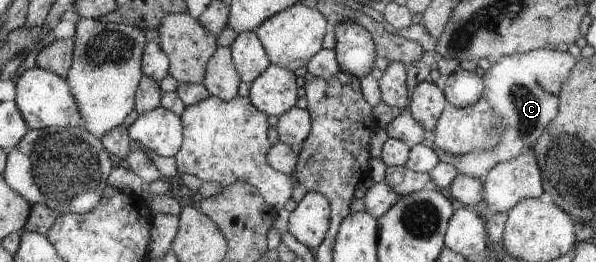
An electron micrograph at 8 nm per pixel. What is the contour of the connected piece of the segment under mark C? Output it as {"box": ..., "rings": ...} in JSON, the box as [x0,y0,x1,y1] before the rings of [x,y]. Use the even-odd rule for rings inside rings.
{"box":[424,48,578,178],"rings":[[[542,48],[525,54],[514,54],[502,58],[490,69],[481,72],[484,82],[483,97],[491,102],[492,107],[501,115],[501,138],[498,145],[490,152],[472,152],[464,155],[447,154],[431,141],[429,136],[424,143],[438,154],[442,162],[453,165],[460,174],[484,178],[494,166],[520,157],[532,149],[546,125],[559,112],[559,91],[564,80],[578,60],[568,52]]]}

